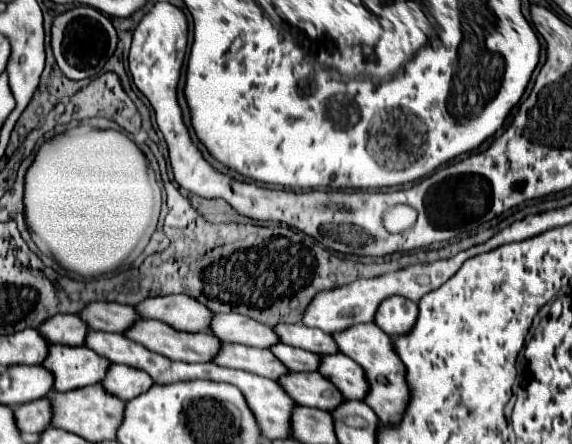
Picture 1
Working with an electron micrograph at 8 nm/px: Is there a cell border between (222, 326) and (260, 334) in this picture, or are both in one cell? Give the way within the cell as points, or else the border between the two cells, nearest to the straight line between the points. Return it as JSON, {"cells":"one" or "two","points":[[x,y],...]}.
{"cells":"one","points":[[242,332]]}

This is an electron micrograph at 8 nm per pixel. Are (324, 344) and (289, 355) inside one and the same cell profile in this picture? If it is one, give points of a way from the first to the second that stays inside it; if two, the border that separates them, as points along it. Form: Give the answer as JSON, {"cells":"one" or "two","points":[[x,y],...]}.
{"cells":"two","points":[[281,342],[320,354],[322,357]]}

